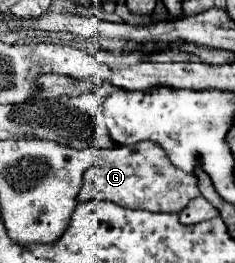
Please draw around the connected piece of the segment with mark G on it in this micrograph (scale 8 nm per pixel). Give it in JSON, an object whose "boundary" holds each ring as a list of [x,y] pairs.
{"boundary":[[[141,141],[129,147],[101,149],[99,161],[83,175],[83,187],[77,195],[77,201],[111,201],[129,209],[179,213],[193,197],[199,195],[197,177],[193,173],[177,169],[157,143]]]}

